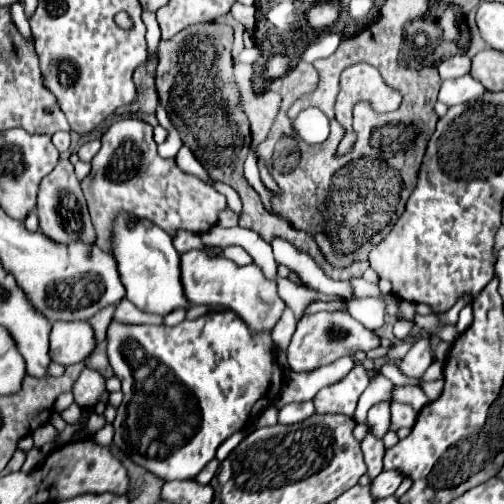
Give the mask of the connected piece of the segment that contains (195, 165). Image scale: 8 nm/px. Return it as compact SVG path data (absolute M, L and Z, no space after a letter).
M183 146L179 152L177 152L177 156L175 156L175 162L177 162L177 166L183 170L183 172L187 172L187 174L193 174L193 176L197 176L199 180L203 180L205 184L211 184L211 182L215 182L209 174L207 174L207 170L195 160L195 156L191 154L191 150L187 148L187 146Z

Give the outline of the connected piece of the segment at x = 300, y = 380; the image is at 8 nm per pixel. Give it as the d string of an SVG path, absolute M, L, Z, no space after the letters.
M345 356L335 360L335 364L329 364L311 372L299 372L299 374L289 372L281 388L279 400L275 400L275 404L283 408L285 404L291 404L291 402L309 402L313 400L315 392L319 392L321 388L343 380L343 376L347 376L347 372L351 372L353 366L355 366L353 358Z

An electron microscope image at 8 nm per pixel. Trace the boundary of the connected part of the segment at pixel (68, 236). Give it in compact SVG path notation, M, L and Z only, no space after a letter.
M59 160L59 164L53 168L53 172L49 172L41 180L39 196L37 196L37 214L39 214L41 232L51 236L53 240L59 240L63 244L71 244L77 240L95 242L95 232L93 232L93 226L89 220L81 182L77 180L73 164L69 160Z

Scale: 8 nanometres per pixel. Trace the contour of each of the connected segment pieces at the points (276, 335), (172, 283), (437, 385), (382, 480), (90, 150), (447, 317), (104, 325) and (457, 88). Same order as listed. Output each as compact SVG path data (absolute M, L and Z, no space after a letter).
M287 310L287 312L281 316L281 320L277 322L277 326L273 328L273 334L271 334L273 340L275 340L275 344L277 344L281 350L285 350L285 348L289 346L295 328L297 328L297 318L293 316L291 310Z
M123 214L115 220L113 256L121 274L121 282L127 290L127 298L143 312L169 314L175 308L189 308L183 282L181 282L181 262L179 252L173 246L173 238L149 220L131 220Z
M436 380L432 382L423 382L421 384L421 389L425 394L427 394L427 398L433 402L433 400L436 400L439 398L439 394L443 391L444 387L444 380Z
M389 470L389 472L381 472L373 484L371 484L371 496L373 498L387 498L387 496L393 496L397 486L401 484L403 480L403 474L397 472L397 470Z
M91 140L91 142L87 142L87 144L83 144L81 148L79 148L79 160L83 160L83 162L91 162L93 160L93 156L99 152L99 148L101 148L101 142L99 140Z
M465 294L456 302L456 304L444 313L439 313L438 317L443 325L456 324L460 311L466 306L472 304L473 299L470 295Z
M111 305L101 309L97 314L89 319L89 323L95 332L97 342L101 342L106 338L106 331L111 322L115 311L115 306Z
M467 74L467 76L461 76L461 78L445 80L443 86L441 86L441 92L439 92L439 100L447 106L455 106L455 104L475 100L483 94L485 94L483 84Z

